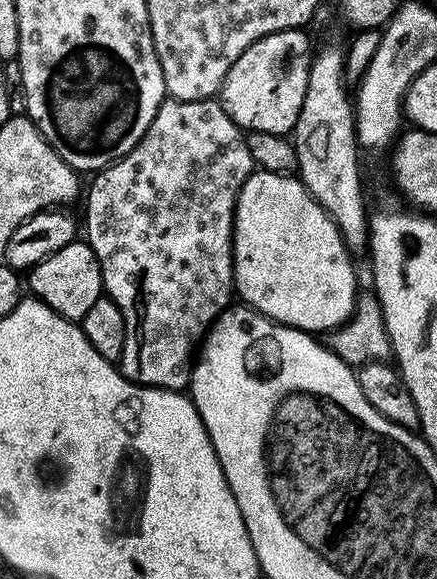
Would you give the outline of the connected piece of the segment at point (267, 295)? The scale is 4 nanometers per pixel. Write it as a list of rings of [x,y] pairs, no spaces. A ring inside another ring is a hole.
[[[257,169],[246,180],[246,184],[242,184],[242,188],[238,192],[234,224],[232,225],[232,284],[243,305],[257,310],[259,314],[265,314],[274,322],[281,322],[283,326],[293,326],[296,330],[306,330],[316,336],[320,336],[323,330],[325,332],[334,331],[339,326],[343,326],[352,317],[353,310],[356,309],[358,289],[356,290],[356,270],[352,267],[352,261],[354,261],[353,255],[346,248],[334,220],[316,203],[314,196],[310,196],[310,192],[299,177],[283,178],[274,172]]]

